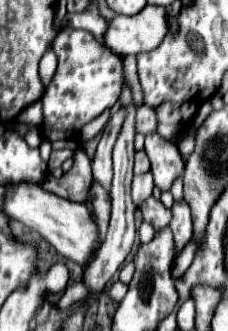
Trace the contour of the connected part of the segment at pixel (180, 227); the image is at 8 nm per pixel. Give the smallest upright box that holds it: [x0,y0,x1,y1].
[171,200,191,256]

